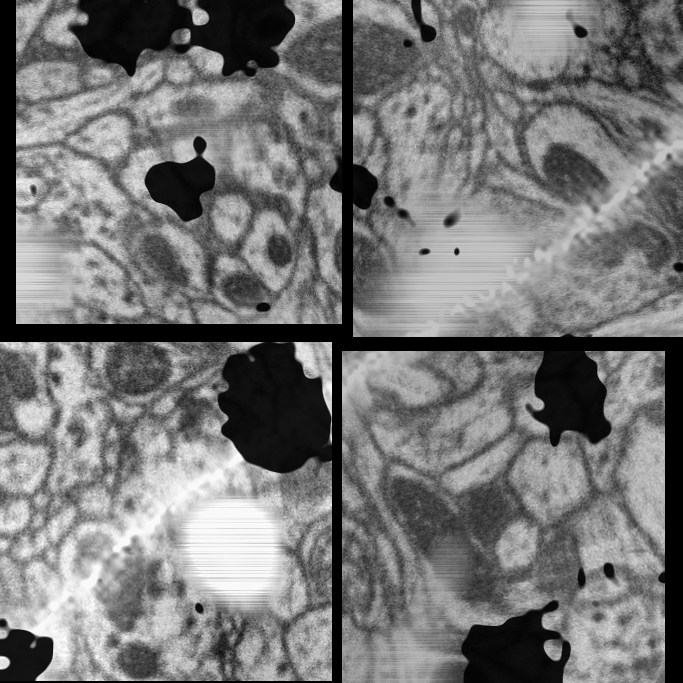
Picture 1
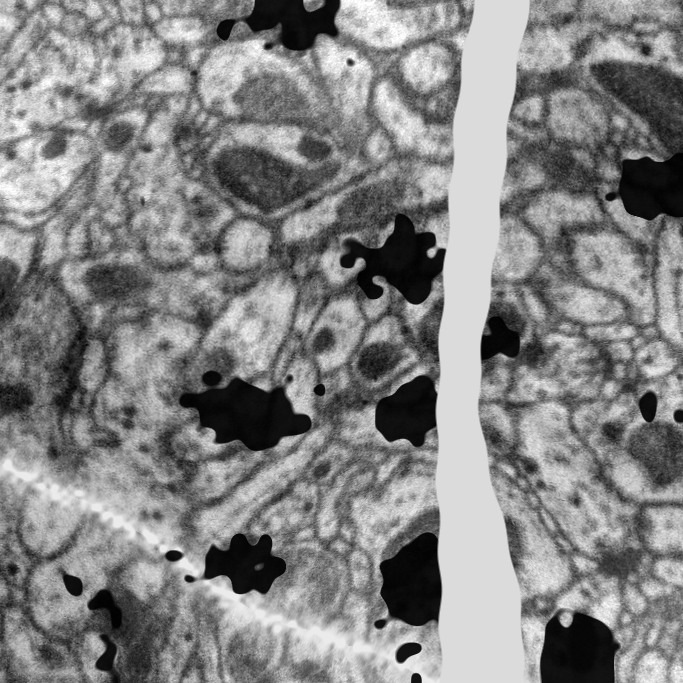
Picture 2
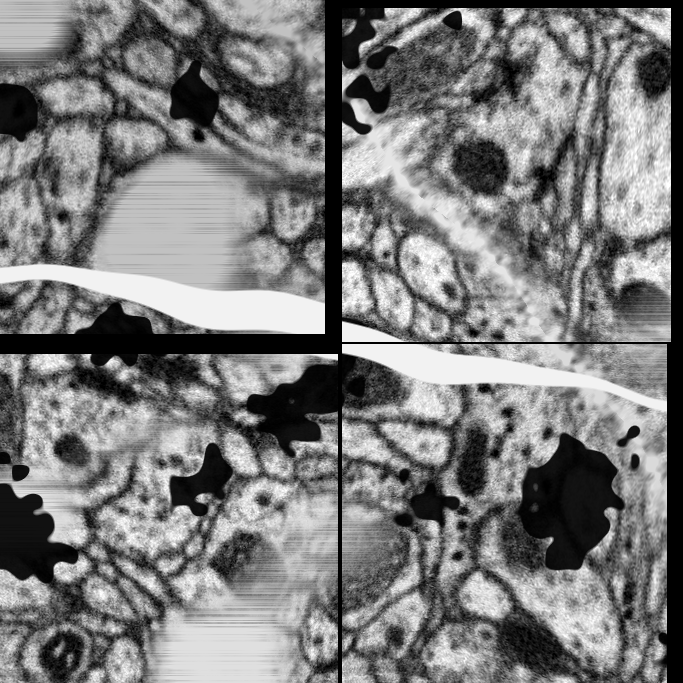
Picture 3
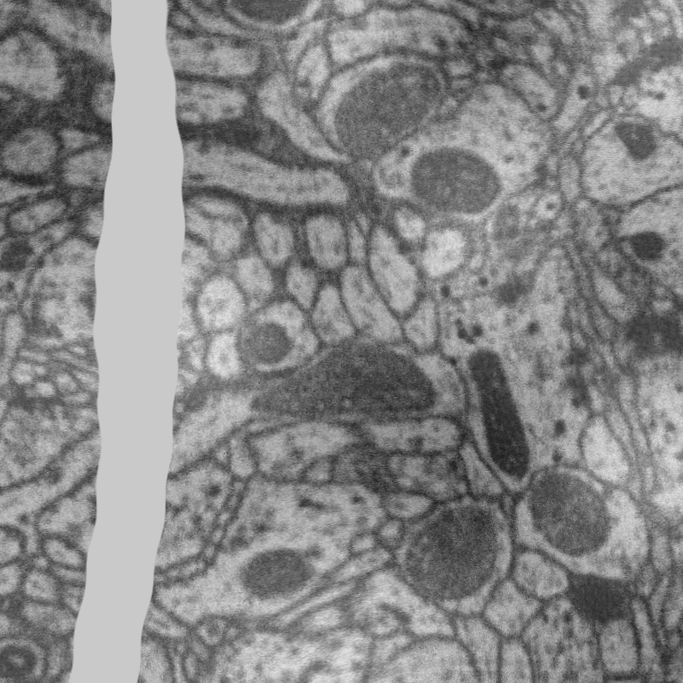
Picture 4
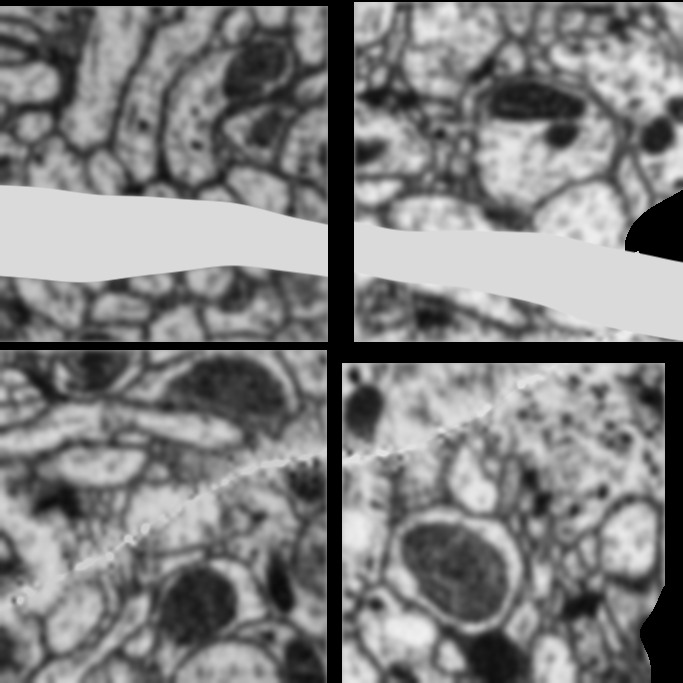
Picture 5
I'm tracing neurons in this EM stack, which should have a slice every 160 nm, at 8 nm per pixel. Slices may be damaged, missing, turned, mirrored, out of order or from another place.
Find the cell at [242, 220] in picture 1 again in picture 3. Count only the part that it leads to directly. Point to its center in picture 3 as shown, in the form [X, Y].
[316, 252]

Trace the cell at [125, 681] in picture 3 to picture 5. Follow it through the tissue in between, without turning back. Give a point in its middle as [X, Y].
[82, 614]

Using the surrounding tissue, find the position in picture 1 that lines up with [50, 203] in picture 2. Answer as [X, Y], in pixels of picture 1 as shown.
[509, 103]

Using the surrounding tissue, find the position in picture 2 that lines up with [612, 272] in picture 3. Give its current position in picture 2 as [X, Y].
[35, 261]

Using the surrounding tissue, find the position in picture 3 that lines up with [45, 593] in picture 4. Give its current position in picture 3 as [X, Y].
[91, 597]

